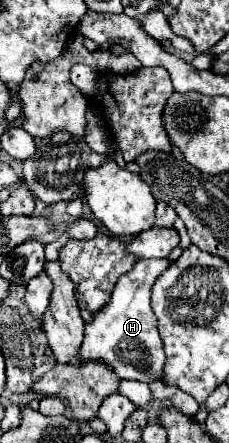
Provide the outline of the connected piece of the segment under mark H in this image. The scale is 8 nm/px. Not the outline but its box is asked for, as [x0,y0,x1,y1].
[79,258,171,382]

